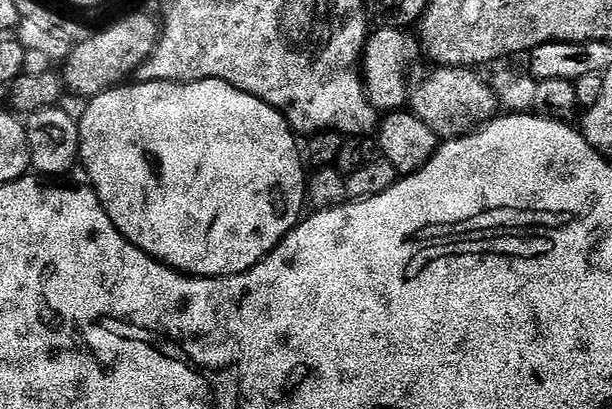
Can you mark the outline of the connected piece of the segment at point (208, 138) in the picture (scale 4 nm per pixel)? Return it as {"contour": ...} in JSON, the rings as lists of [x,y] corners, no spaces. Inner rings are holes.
{"contour":[[[147,80],[123,83],[117,88],[109,88],[87,103],[86,113],[78,126],[78,133],[80,134],[78,155],[81,167],[86,167],[86,176],[90,179],[87,180],[89,187],[94,189],[102,204],[102,209],[106,211],[108,218],[112,218],[116,230],[120,230],[120,234],[125,240],[132,242],[132,246],[136,246],[152,259],[159,260],[161,264],[176,269],[183,276],[213,278],[235,276],[252,270],[299,224],[300,217],[303,215],[302,208],[304,209],[306,204],[308,172],[304,167],[304,156],[300,151],[299,137],[289,122],[276,109],[268,106],[268,102],[247,92],[236,90],[236,86],[228,82]]]}

